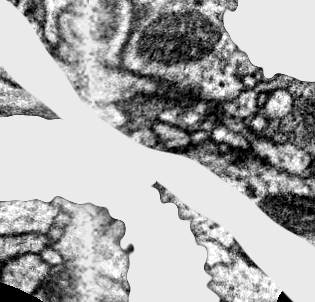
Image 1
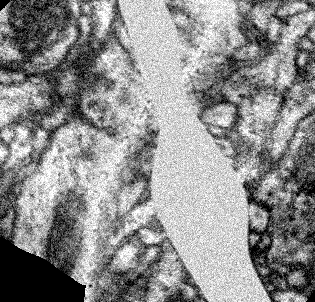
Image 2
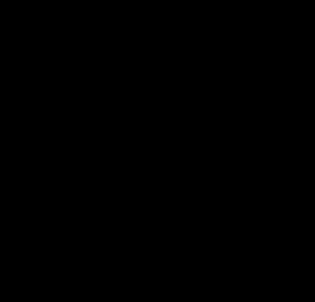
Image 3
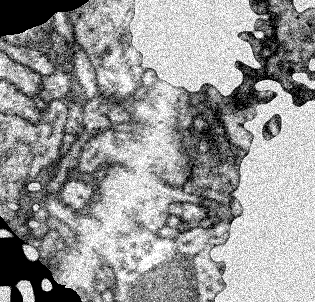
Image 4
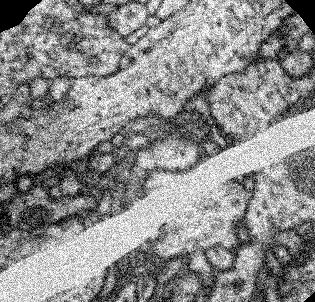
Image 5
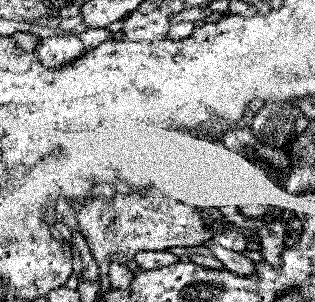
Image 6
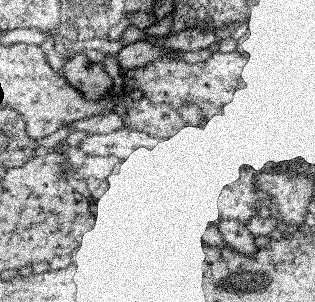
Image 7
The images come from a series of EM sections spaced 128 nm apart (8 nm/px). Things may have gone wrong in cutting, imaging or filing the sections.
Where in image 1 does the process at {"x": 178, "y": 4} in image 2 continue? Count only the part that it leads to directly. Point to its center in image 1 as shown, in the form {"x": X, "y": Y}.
{"x": 13, "y": 207}

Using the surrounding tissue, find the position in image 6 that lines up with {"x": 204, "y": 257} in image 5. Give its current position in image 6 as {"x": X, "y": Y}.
{"x": 141, "y": 273}

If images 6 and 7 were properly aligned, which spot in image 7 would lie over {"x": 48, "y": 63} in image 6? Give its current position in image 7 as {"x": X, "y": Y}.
{"x": 63, "y": 63}

